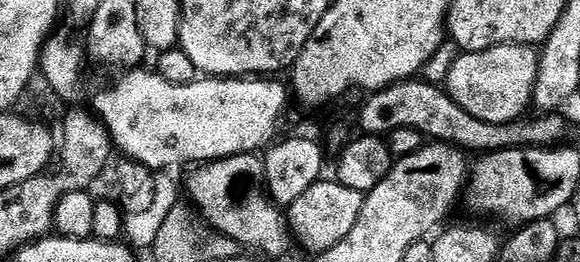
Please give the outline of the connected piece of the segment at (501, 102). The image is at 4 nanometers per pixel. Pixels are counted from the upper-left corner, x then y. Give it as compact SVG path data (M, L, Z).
M507 43L485 51L469 51L460 54L448 74L446 90L455 103L462 105L462 109L466 109L466 113L474 117L487 123L512 123L527 112L524 110L527 109L532 94L535 91L537 94L540 78L540 56L537 48L526 43Z

